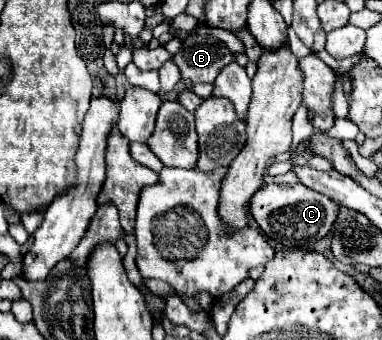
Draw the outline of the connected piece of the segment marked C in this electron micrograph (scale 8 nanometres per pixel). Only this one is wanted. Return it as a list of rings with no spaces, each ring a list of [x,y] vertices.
[[[264,184],[252,196],[250,212],[262,232],[274,242],[292,248],[310,248],[330,232],[338,216],[338,204],[304,184]]]

